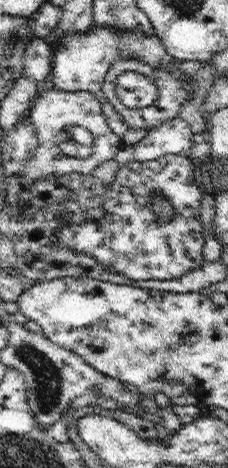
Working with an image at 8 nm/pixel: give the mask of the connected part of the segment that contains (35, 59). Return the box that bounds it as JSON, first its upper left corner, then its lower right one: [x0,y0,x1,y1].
[22,37,53,83]

